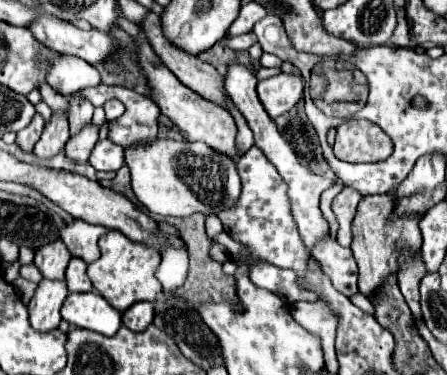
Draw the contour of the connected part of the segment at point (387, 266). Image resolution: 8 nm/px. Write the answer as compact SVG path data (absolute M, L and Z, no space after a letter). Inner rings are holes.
M390 193L362 197L362 201L358 203L358 211L356 211L356 217L352 223L354 237L352 237L350 249L352 249L358 269L360 269L358 287L360 287L360 293L366 297L376 293L378 287L386 281L386 277L390 273L398 273L398 255L404 245L410 247L414 253L422 245L422 237L420 237L420 229L418 229L422 215L412 213L412 215L390 219L394 213L394 207L396 205L394 205L394 201L390 201Z

